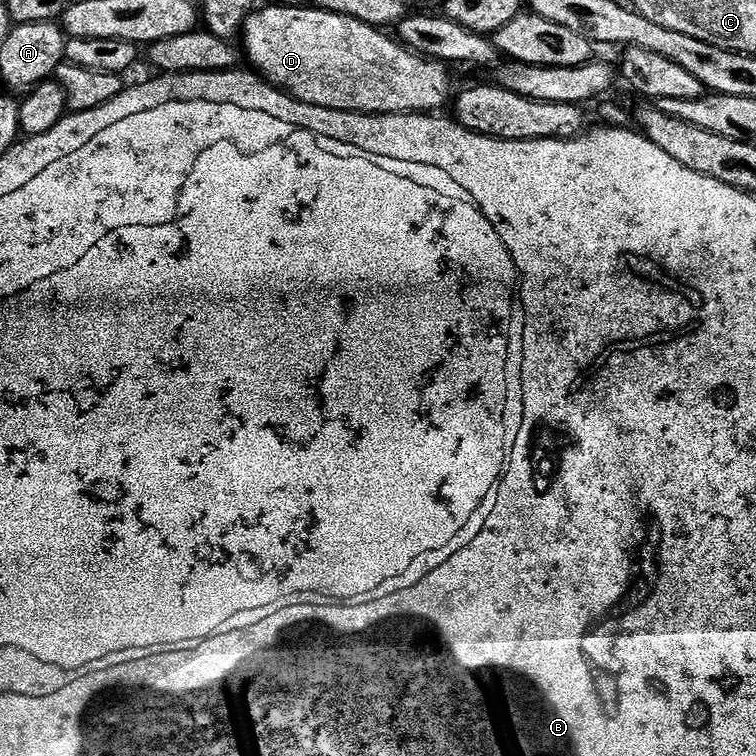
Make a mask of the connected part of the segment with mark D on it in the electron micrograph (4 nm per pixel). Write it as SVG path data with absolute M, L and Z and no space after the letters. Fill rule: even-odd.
M269 6L261 10L253 11L247 22L244 23L242 29L242 37L244 36L244 44L242 43L242 52L253 64L251 67L267 83L274 88L279 88L280 91L293 96L295 100L301 100L303 104L310 106L318 106L319 108L329 108L330 110L338 110L339 112L358 112L361 114L371 114L373 116L391 116L393 114L436 114L441 110L440 107L449 100L453 95L452 80L448 77L449 69L445 67L439 60L430 60L427 56L419 56L416 52L409 52L399 40L391 35L385 34L381 29L371 28L362 22L358 22L354 18L346 18L338 14L330 14L315 6L305 6L302 8L277 8Z

